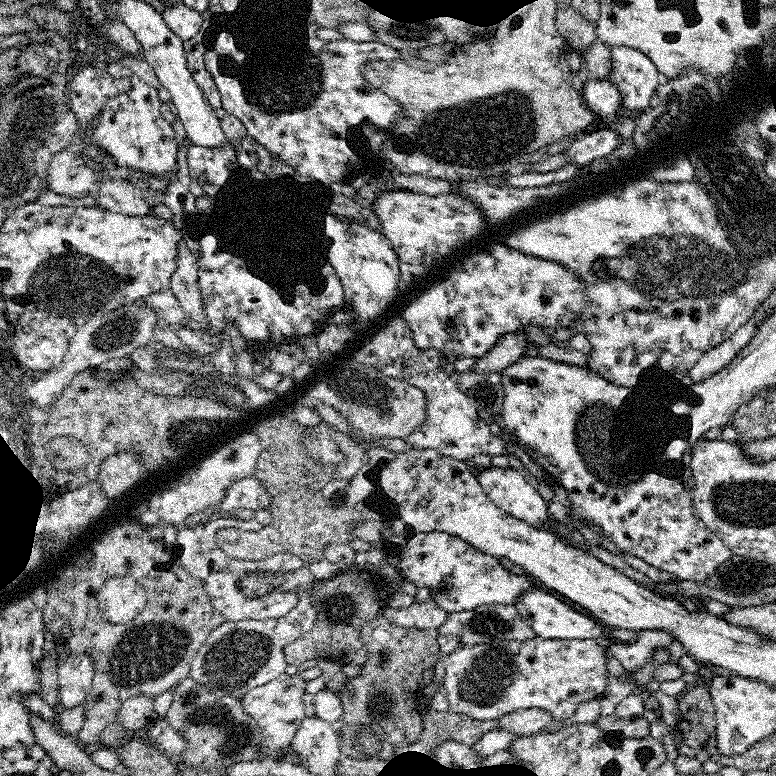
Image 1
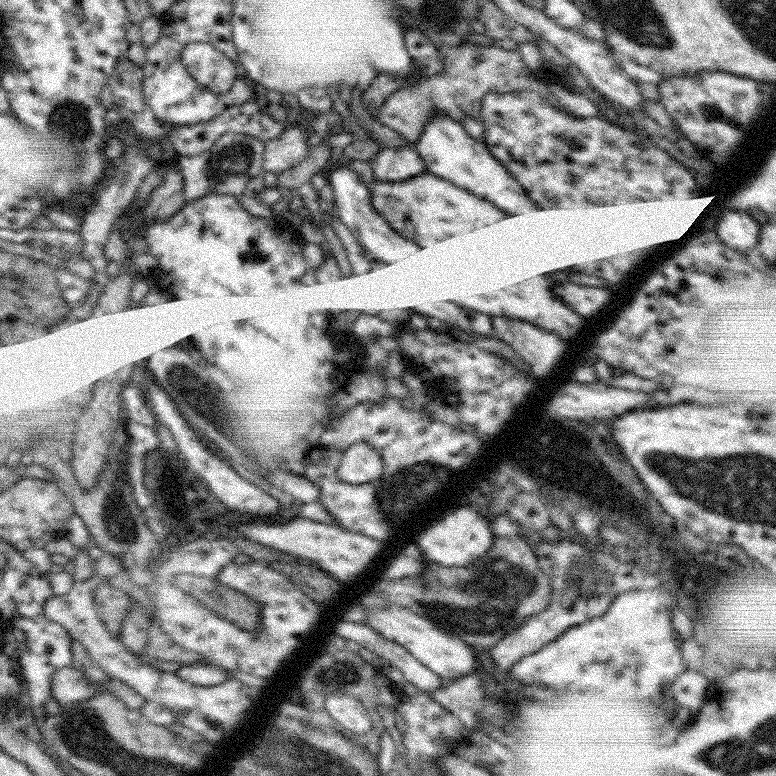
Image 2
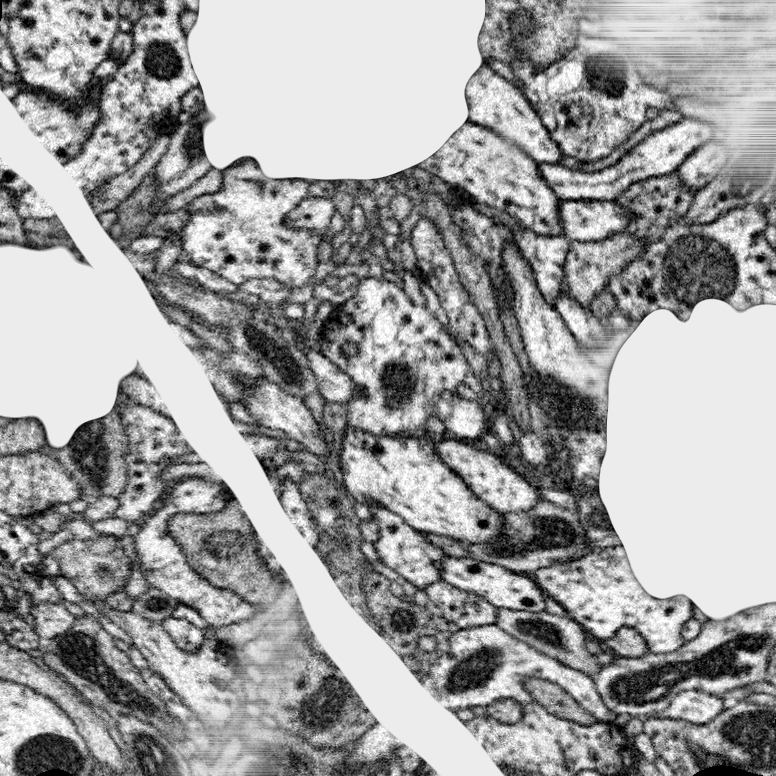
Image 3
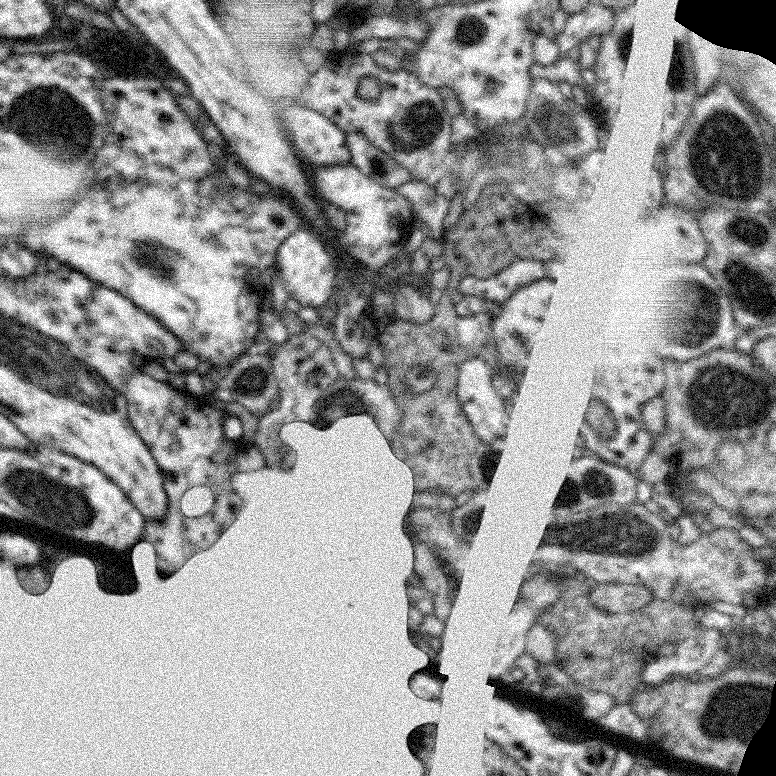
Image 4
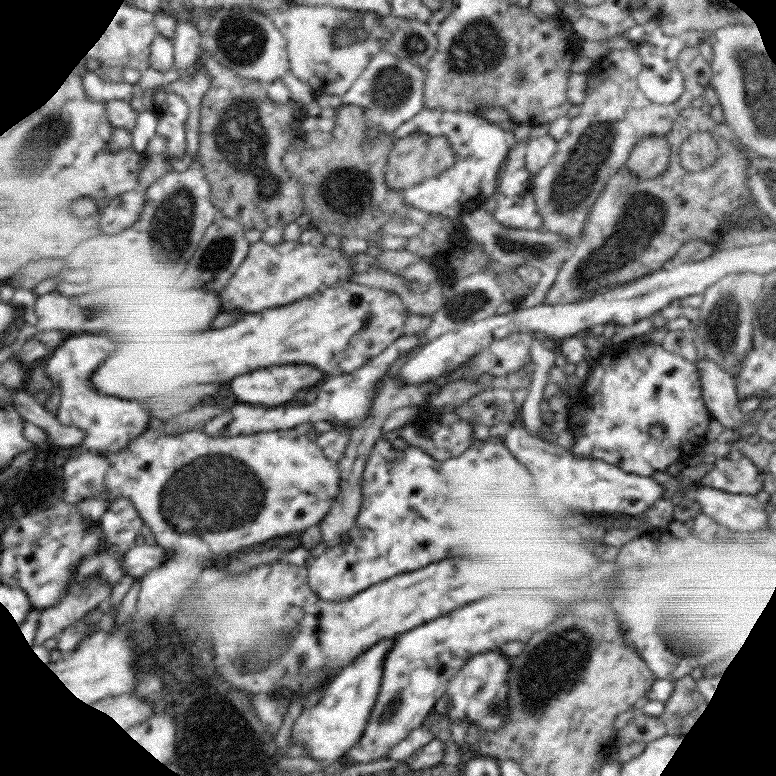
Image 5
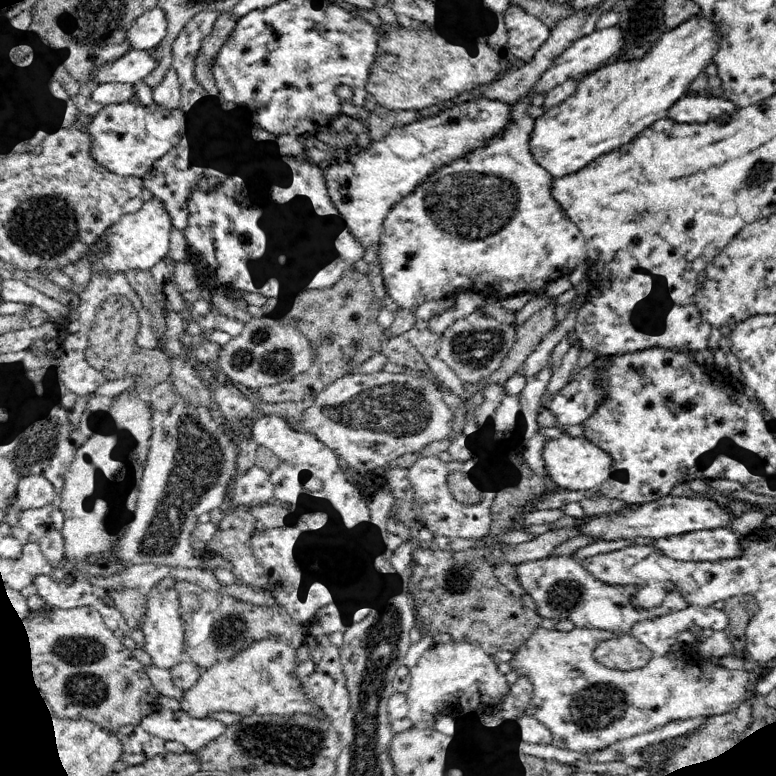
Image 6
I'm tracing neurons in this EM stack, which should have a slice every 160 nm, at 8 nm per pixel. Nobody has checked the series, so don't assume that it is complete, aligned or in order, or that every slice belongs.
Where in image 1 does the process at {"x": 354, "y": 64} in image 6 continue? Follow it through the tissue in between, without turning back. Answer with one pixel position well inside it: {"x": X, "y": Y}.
{"x": 299, "y": 103}

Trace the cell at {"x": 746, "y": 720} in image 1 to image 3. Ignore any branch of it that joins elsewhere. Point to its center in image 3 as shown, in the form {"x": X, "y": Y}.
{"x": 689, "y": 706}

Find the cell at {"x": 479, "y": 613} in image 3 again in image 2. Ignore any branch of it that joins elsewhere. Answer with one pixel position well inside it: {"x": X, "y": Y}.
{"x": 400, "y": 658}

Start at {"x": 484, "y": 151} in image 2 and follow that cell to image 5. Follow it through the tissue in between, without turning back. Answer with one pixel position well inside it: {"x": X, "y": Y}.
{"x": 421, "y": 662}

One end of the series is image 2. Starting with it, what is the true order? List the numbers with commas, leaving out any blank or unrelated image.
2, 3, 5, 1, 4, 6

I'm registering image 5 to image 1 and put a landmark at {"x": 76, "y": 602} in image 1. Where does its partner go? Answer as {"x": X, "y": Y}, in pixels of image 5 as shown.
{"x": 556, "y": 43}

